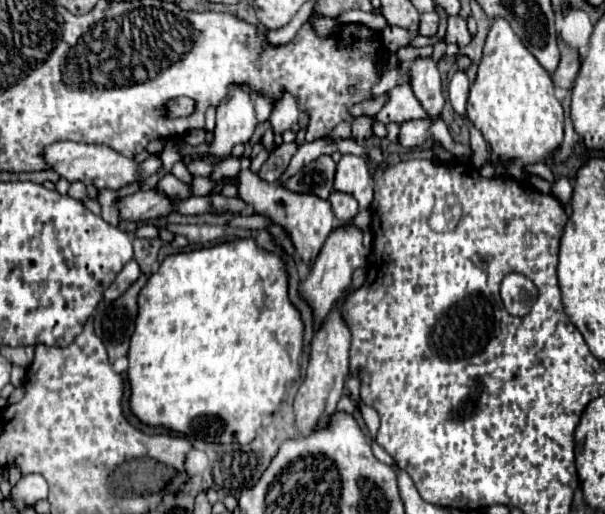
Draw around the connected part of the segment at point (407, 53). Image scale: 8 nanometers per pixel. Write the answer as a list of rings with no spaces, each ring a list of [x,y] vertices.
[[[411,45],[401,47],[397,51],[398,59],[403,63],[405,61],[412,61],[416,57],[431,57],[433,53],[433,45],[425,46],[422,48],[414,48]]]

